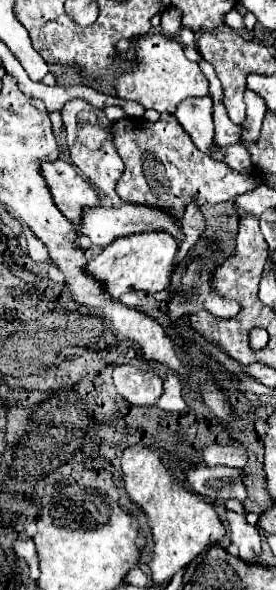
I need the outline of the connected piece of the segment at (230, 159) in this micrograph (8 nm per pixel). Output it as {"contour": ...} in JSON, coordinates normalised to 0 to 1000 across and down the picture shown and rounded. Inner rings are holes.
{"contour":[[[779,241],[764,244],[764,261],[772,271],[815,275],[830,285],[859,288],[866,295],[917,295],[917,278],[909,278],[909,261],[880,244],[837,244],[815,251],[793,251]]]}

